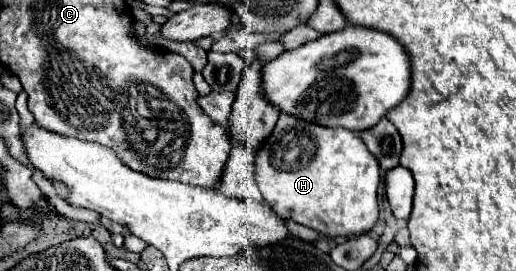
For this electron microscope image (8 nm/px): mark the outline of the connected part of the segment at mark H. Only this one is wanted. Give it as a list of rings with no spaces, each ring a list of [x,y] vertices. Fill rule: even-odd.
[[[281,113],[275,131],[255,155],[255,175],[263,199],[277,215],[321,235],[363,235],[377,223],[379,163],[353,131],[329,129]]]

